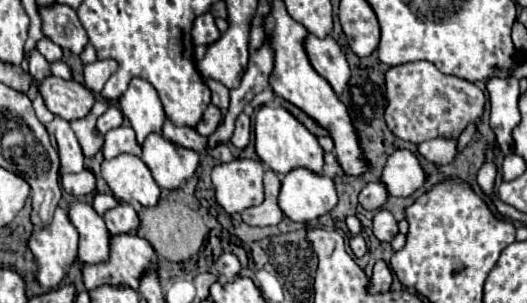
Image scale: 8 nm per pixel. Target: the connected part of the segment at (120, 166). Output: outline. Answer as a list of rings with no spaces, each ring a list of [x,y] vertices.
[[[119,154],[111,160],[103,160],[101,176],[123,202],[139,202],[141,206],[155,206],[159,200],[159,186],[149,178],[145,162],[133,154]]]

